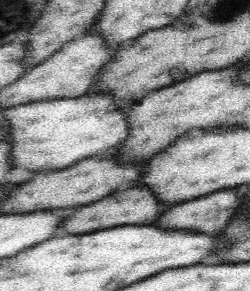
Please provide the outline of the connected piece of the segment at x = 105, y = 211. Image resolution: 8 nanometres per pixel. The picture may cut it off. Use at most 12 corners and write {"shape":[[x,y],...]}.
{"shape":[[130,186],[72,209],[60,233],[155,224],[170,207]]}

